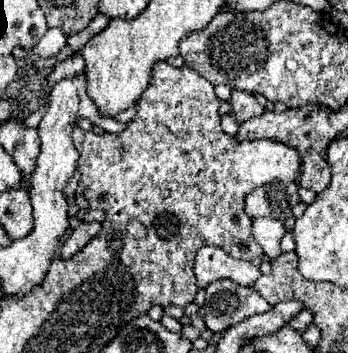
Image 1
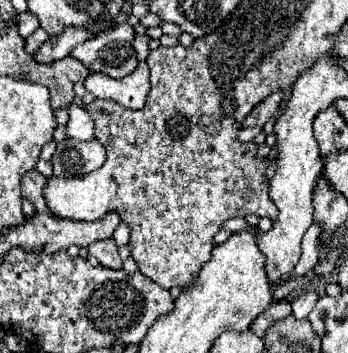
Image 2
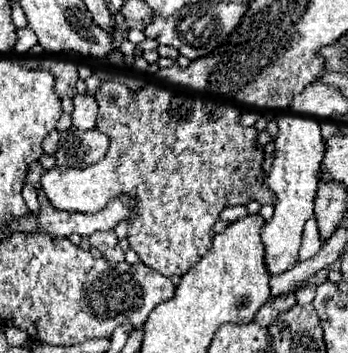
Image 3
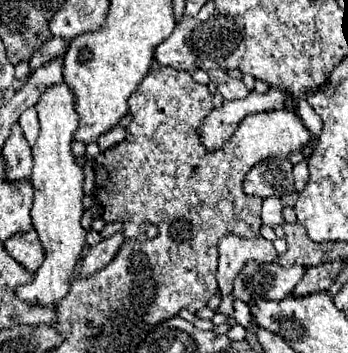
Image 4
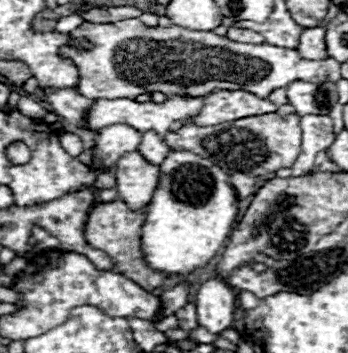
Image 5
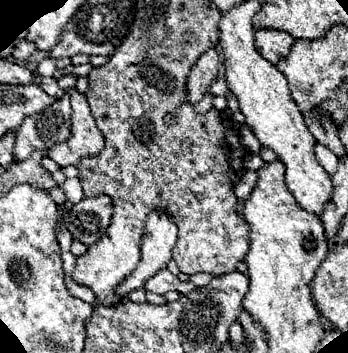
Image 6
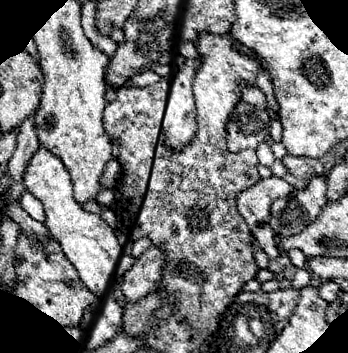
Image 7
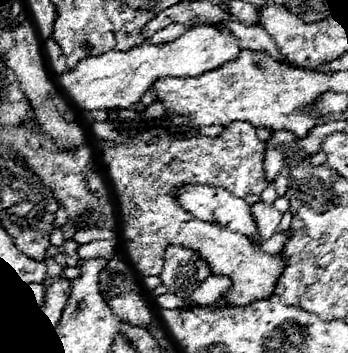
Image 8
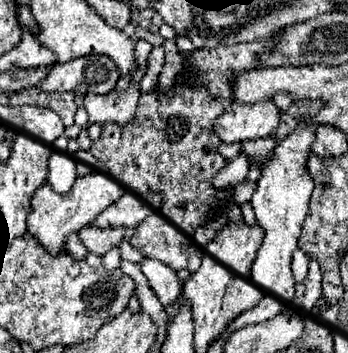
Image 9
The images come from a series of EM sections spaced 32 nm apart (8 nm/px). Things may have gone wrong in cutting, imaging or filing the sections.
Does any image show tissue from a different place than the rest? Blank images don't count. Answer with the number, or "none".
5

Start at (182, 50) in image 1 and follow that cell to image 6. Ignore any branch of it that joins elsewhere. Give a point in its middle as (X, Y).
(136, 351)

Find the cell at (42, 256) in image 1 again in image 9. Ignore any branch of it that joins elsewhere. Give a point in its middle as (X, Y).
(282, 202)

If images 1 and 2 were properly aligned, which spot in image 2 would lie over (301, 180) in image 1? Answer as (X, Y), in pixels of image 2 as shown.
(47, 180)

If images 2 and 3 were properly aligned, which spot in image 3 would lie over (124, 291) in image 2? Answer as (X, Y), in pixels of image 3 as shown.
(126, 279)

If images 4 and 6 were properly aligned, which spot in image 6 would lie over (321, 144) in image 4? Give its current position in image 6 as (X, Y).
(59, 273)

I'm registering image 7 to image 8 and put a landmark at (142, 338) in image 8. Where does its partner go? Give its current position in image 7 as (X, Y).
(339, 173)

